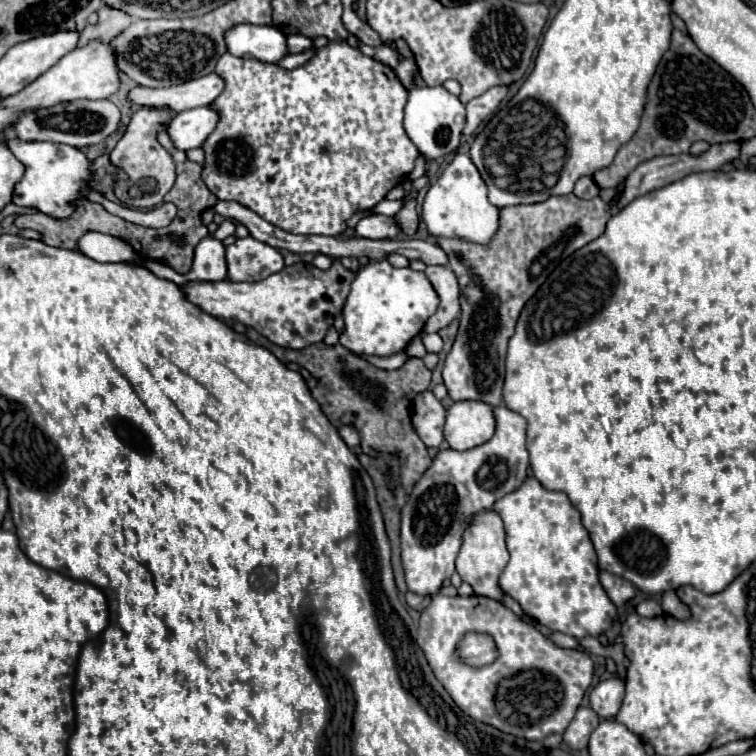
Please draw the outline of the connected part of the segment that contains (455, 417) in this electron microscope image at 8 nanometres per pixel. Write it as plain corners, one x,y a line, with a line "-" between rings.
482,400
454,402
448,408
444,438
454,450
470,450
494,436
494,408

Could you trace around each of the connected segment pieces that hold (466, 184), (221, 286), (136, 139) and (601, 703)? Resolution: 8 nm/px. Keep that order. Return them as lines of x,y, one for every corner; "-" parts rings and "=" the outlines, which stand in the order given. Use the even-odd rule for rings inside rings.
456,154
430,186
422,204
422,216
432,236
454,236
476,244
488,244
490,236
498,230
498,208
486,200
486,184
466,154
=
332,260
328,270
298,262
258,282
232,282
226,278
210,284
186,284
182,292
210,316
220,320
234,318
282,348
302,350
324,340
334,318
342,314
354,278
356,272
344,268
340,260
=
140,108
130,118
126,134
120,138
116,148
110,152
112,164
120,166
128,174
128,180
114,188
114,192
122,204
126,204
130,208
158,206
158,204
162,204
162,200
170,192
170,188
174,186
174,180
176,180
174,158
168,152
152,152
152,144
158,144
156,136
160,132
168,130
174,116
176,116
176,112
170,108
=
614,676
610,680
600,682
590,692
590,708
594,708
600,718
614,718
620,708
622,696
624,696
624,680
620,676

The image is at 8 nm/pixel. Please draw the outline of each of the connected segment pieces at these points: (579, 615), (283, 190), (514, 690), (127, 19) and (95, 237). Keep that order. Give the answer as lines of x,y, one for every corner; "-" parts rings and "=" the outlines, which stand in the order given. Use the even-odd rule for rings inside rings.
526,478
522,488
494,504
506,528
510,560
500,576
504,594
512,596
526,614
542,626
574,636
600,636
616,616
616,606
598,582
596,552
580,522
580,512
564,492
542,488
536,478
=
330,42
324,48
318,48
314,58
310,58
306,64
302,64
294,70
284,70
282,66
276,66
276,64
262,64
260,60
242,60
238,56
224,54
218,60
214,72
224,78
226,88
210,104
212,108
218,108
220,122
218,122
218,128
208,136
206,144
202,146
204,152
206,152
202,180
218,196
218,200
236,200
238,204
242,204
248,210
262,216
266,222
270,222
270,224
274,224
274,226
278,226
286,232
292,232
292,234
340,236
346,230
346,222
356,212
372,210
380,200
386,198
386,194
394,186
400,186
414,168
418,148
414,146
414,142
408,138
408,134
404,130
406,88
400,84
400,80
396,78
396,74
392,72
390,66
386,66
386,64
382,64
382,62
370,58
370,56
364,56
358,48
352,48
346,42
=
434,594
430,606
422,612
416,642
434,676
462,712
526,740
544,740
554,732
562,734
574,718
594,674
594,664
586,652
558,648
532,624
518,620
502,602
486,596
450,598
-
468,632
494,638
498,656
492,664
474,668
456,654
460,640
=
102,4
98,8
98,22
94,26
86,26
82,32
80,32
80,44
86,44
90,40
112,40
116,38
122,30
126,30
130,24
134,22
134,18
124,12
124,10
116,10
108,4
=
88,232
78,242
78,250
90,256
96,262
132,262
140,260
140,256
126,244
114,236
106,236
100,232

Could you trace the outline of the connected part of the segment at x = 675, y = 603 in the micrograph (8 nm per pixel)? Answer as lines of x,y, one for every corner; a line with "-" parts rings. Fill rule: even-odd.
668,590
668,592
662,594
660,606
662,606
662,610
664,610
666,614
670,614
670,616
674,616
674,618
686,618
686,616
690,616
688,608
678,600
678,596
676,596
674,590

